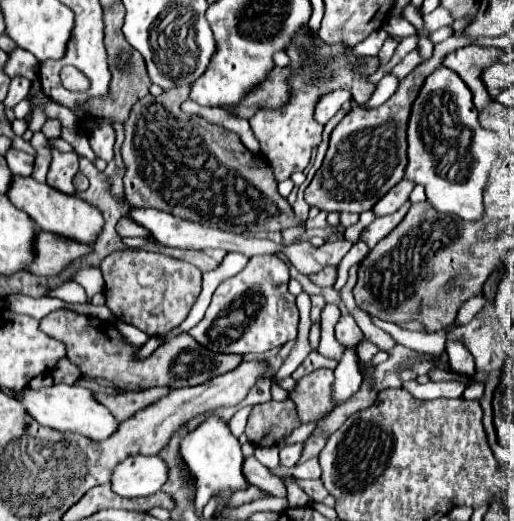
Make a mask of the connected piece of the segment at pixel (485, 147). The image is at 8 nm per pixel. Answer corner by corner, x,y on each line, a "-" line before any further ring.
439,67
427,77
413,103
407,139
409,165
405,177
425,185
427,201
431,201
439,213
455,213
467,221
481,219
483,191
495,161
493,131
479,125
473,95
455,71

